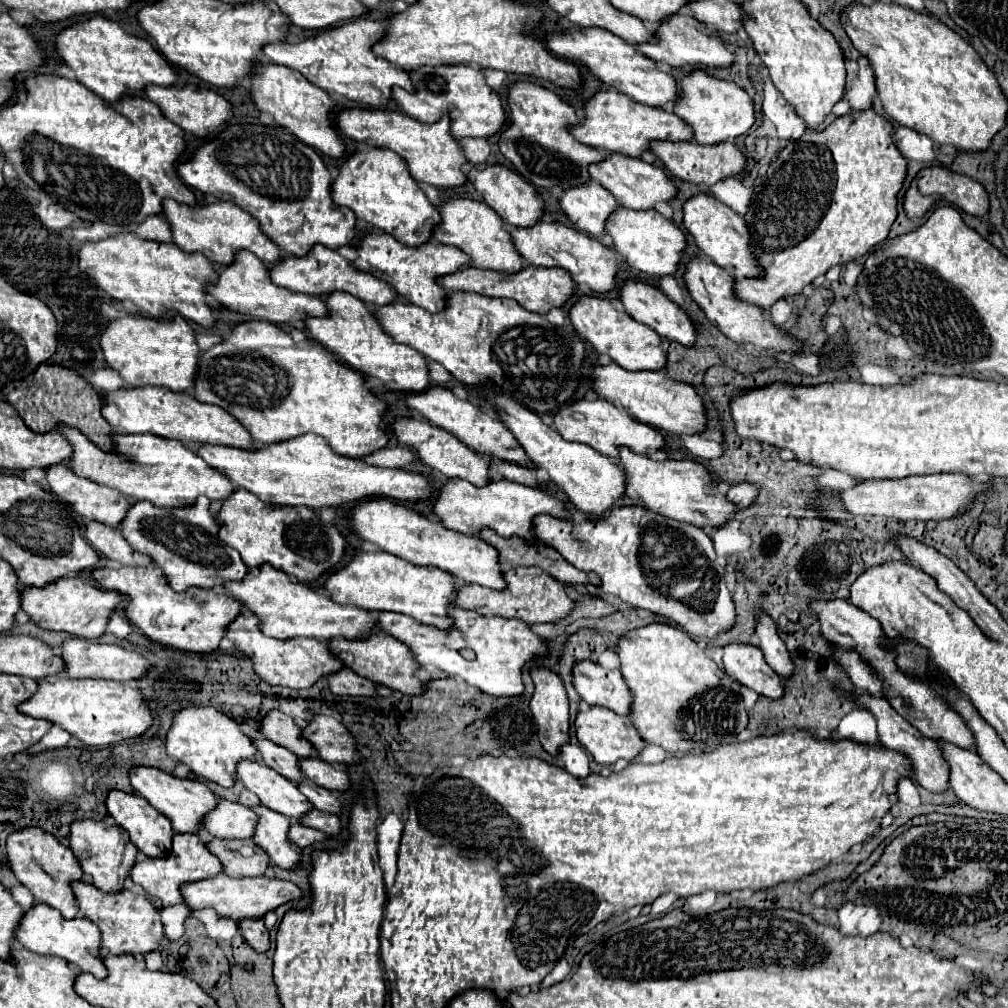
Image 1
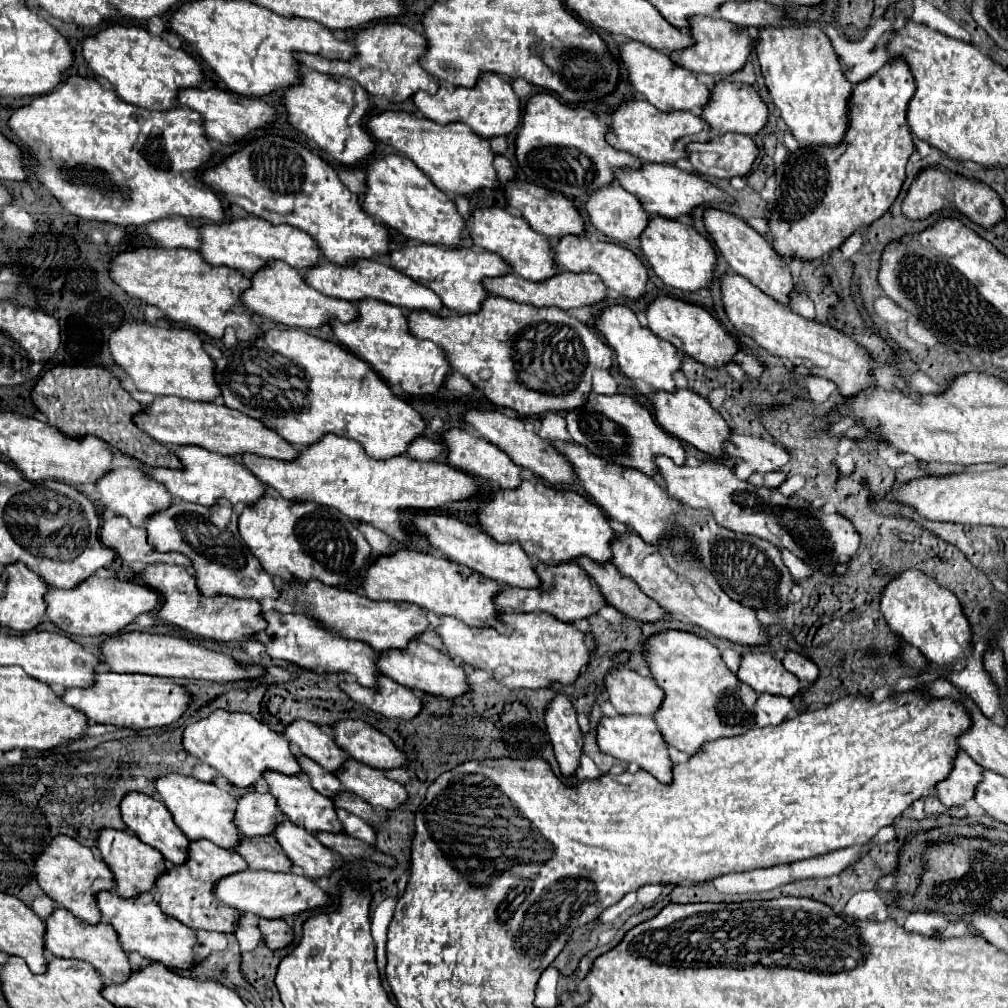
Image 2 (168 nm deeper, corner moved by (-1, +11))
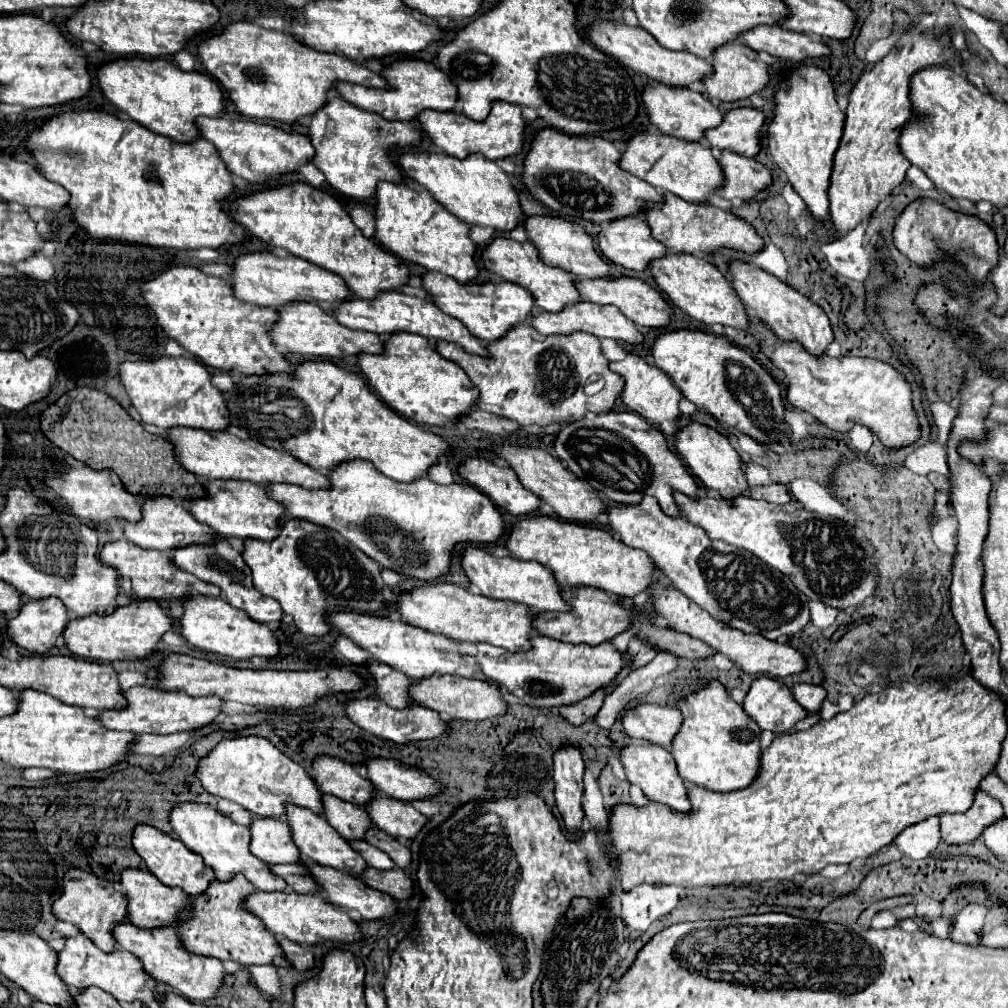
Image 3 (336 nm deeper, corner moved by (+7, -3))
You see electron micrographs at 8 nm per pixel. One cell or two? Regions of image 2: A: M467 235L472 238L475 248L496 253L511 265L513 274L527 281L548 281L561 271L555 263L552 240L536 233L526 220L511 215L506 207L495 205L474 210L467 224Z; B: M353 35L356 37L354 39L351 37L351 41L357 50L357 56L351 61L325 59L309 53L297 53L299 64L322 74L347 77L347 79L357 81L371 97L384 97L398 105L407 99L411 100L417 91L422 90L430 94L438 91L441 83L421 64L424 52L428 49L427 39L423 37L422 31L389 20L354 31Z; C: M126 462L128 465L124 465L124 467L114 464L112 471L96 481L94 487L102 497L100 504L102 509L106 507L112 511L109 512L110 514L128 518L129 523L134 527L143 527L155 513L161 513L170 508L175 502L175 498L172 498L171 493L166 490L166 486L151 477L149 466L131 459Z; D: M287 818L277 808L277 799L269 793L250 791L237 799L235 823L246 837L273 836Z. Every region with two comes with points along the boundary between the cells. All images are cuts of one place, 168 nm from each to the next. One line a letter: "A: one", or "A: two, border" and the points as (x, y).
A: one
B: one
C: one
D: one

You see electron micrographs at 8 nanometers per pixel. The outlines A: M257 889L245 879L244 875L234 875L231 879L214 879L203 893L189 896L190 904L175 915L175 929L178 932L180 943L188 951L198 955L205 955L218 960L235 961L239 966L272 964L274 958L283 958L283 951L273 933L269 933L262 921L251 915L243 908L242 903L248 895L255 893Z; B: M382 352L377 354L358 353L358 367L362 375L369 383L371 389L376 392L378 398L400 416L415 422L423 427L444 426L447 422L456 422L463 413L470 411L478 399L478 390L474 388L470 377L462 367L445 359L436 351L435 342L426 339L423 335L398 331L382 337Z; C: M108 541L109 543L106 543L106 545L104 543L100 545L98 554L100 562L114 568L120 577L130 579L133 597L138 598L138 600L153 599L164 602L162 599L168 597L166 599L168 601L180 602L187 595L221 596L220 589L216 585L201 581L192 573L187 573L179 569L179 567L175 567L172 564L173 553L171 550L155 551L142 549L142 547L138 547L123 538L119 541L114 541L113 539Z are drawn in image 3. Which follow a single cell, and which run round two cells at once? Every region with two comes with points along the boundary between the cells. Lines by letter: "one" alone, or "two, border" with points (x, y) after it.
A: one
B: one
C: one

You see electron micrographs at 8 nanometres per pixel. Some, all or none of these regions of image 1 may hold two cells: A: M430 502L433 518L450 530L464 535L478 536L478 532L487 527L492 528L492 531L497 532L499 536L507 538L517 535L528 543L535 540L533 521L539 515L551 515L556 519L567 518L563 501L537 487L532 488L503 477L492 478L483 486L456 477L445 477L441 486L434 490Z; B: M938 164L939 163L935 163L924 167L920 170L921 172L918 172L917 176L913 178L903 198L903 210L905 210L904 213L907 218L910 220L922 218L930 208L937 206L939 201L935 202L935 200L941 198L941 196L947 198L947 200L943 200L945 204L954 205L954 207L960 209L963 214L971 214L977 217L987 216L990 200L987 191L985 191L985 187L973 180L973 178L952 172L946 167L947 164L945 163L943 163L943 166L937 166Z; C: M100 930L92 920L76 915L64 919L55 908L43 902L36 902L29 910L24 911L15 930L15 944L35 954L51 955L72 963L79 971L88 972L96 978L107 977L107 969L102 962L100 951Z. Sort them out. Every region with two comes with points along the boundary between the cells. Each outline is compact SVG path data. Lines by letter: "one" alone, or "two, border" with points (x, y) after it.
A: one
B: one
C: one

